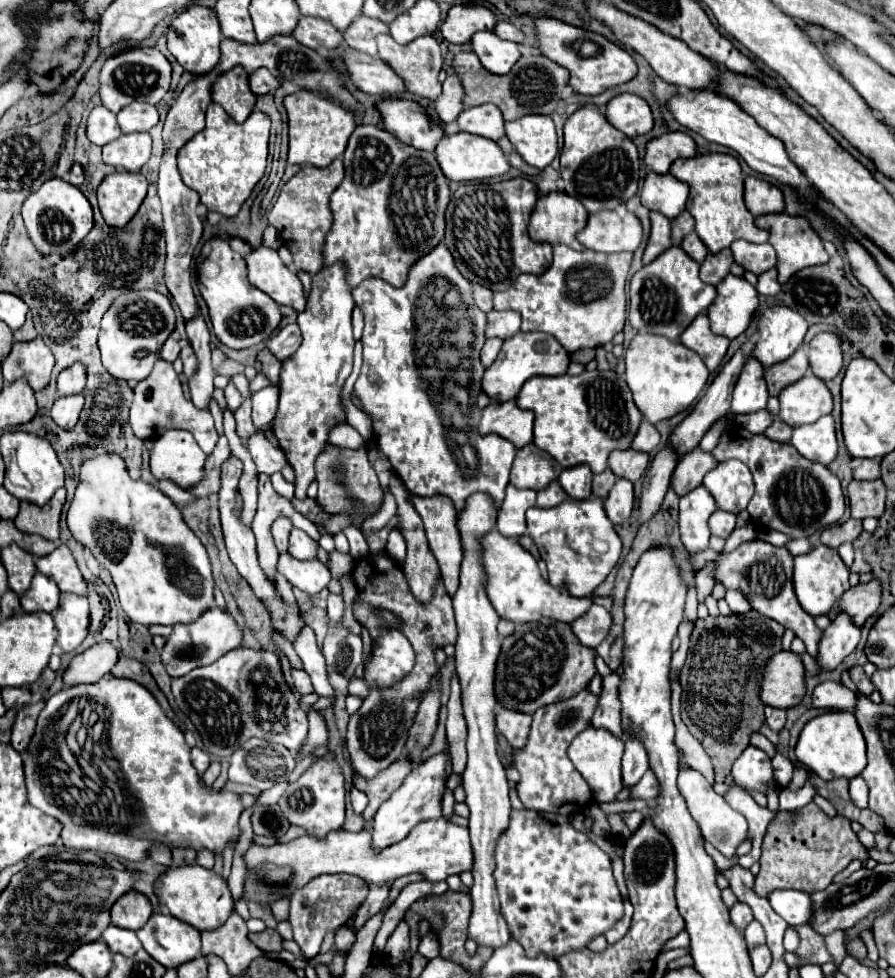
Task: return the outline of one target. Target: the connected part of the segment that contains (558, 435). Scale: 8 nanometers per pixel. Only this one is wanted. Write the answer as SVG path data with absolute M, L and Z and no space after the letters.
M594 369L594 371L584 371L580 375L564 373L564 375L556 375L556 377L538 375L524 383L516 401L522 409L532 409L536 415L536 419L534 419L536 447L548 451L562 467L574 467L574 465L586 463L586 465L590 465L592 473L600 473L608 467L608 455L614 449L628 449L642 423L640 409L636 407L636 403L632 399L632 391L630 391L624 375L618 375L614 369L606 369L606 371Z

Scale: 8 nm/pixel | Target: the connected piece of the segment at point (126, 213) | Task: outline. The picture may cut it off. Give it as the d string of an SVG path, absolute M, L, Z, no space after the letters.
M116 171L98 187L98 205L110 227L124 227L146 197L148 181L140 173Z

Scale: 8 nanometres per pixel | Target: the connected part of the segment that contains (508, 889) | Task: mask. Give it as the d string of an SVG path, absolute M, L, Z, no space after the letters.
M512 809L512 815L510 815L510 823L508 823L508 829L504 831L504 835L500 835L500 839L496 841L496 849L494 849L494 859L496 859L496 871L494 871L494 879L496 879L496 891L498 891L498 897L500 897L500 913L502 917L506 919L506 925L510 929L510 937L516 939L520 945L524 945L526 953L530 957L542 953L542 955L548 955L550 959L558 959L570 951L576 951L576 949L584 949L588 947L588 943L592 939L596 939L598 935L604 935L608 929L614 927L614 923L618 923L618 919L624 915L624 899L618 891L618 885L616 885L616 879L614 879L614 873L612 873L612 861L608 857L608 853L604 853L586 833L578 831L572 827L572 823L568 819L556 819L552 813L546 813L546 811L534 811L534 809Z

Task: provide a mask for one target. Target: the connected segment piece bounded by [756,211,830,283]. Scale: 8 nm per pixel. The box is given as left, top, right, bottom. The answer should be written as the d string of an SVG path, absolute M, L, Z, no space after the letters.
M786 211L772 213L772 215L762 215L762 217L756 217L756 225L760 229L770 231L768 243L776 249L776 255L778 255L776 269L778 269L778 281L780 283L786 283L790 279L790 275L794 275L796 271L800 271L804 267L822 265L822 263L826 263L830 259L824 245L822 245L820 235L812 229L810 221L806 217L802 217L802 215L790 215Z

